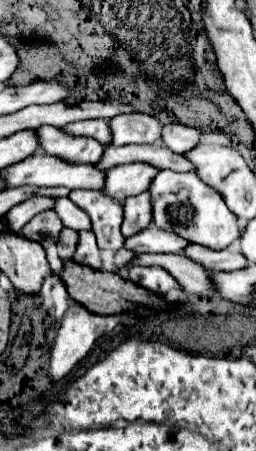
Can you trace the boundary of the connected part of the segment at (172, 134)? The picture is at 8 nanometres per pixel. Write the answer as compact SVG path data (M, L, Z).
M163 125L161 131L161 143L177 153L187 153L189 149L193 149L199 137L201 137L199 129L187 125Z

